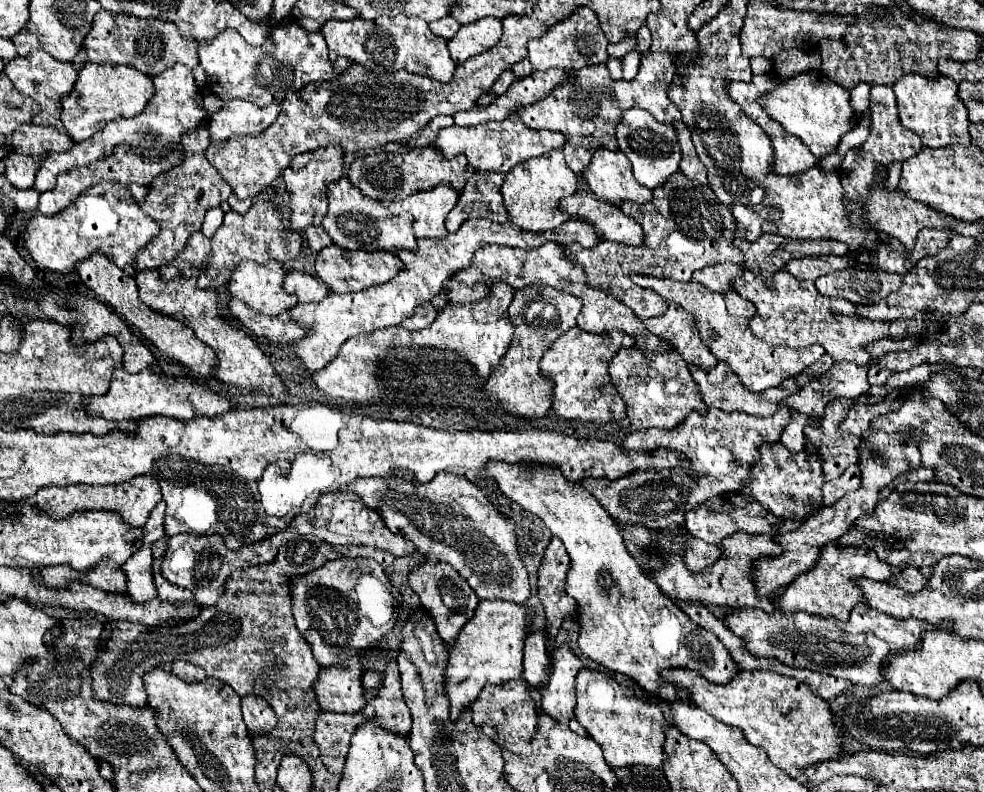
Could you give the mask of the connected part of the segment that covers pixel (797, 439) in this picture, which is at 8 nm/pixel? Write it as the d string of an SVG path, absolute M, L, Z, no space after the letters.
M796 412L791 413L791 420L785 431L782 432L782 444L790 452L800 452L800 450L804 450L804 444L806 444L804 442L804 428L806 426L818 428L820 422Z

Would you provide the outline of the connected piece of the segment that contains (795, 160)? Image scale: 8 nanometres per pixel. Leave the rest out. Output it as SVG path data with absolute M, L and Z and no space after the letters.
M756 102L756 106L752 108L744 108L744 114L754 118L754 122L758 122L758 126L762 126L762 130L768 134L768 138L772 140L772 148L774 148L774 174L798 174L804 172L808 168L812 168L818 160L816 156L812 156L812 152L792 134L788 134L776 120L772 120Z

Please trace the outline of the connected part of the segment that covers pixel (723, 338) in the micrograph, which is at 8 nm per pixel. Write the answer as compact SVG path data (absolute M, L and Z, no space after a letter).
M634 274L632 280L638 286L652 288L664 300L674 300L688 314L692 314L696 318L700 338L706 342L710 352L716 356L716 360L726 362L750 392L762 392L766 388L780 386L786 378L796 376L806 366L814 364L818 358L824 356L824 348L818 344L810 344L804 348L786 348L786 346L768 346L768 344L760 342L754 334L750 334L748 326L742 328L742 324L748 324L750 318L756 314L756 306L736 292L714 294L714 292L698 286L696 282L688 282L682 286L674 280L650 278L650 276L638 276L638 274Z

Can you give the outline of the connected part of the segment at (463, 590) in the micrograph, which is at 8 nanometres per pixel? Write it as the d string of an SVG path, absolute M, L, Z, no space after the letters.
M424 562L418 568L414 568L408 574L408 584L418 594L426 612L434 618L438 634L446 640L446 644L454 644L454 638L458 636L460 628L466 624L466 620L470 620L470 616L474 614L474 610L480 602L476 592L450 564L440 564L440 562L434 562L434 564Z

